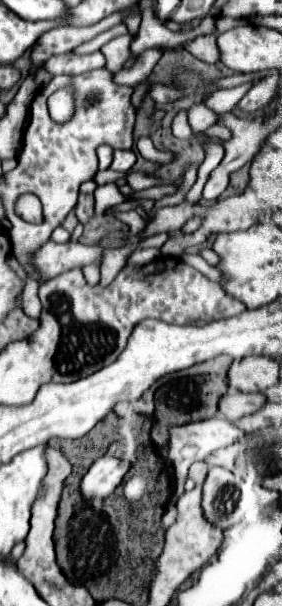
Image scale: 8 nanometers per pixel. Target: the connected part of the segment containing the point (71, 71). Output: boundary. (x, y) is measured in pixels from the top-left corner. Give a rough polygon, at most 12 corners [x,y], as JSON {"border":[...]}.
{"border":[[67,52],[43,68],[57,76],[77,76],[105,66],[101,52]]}

